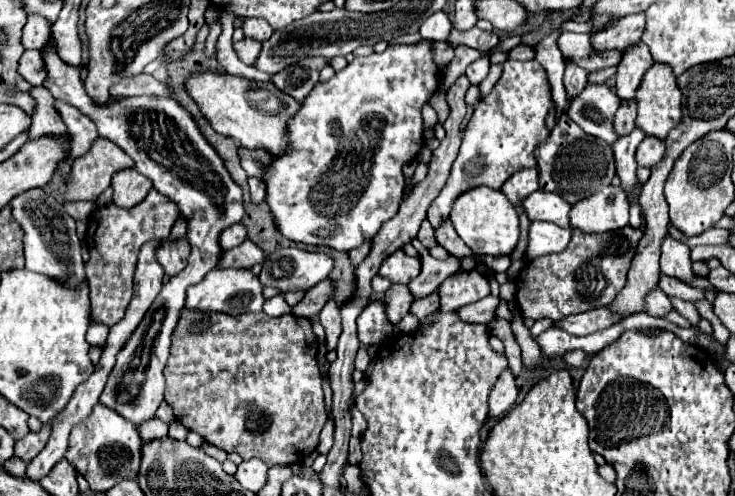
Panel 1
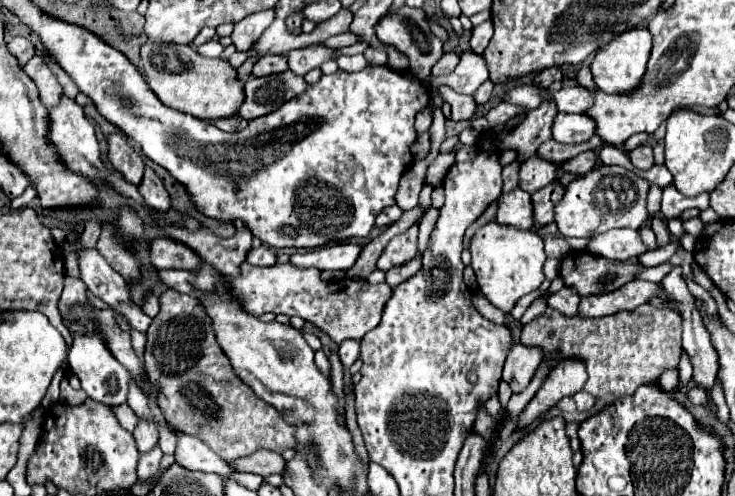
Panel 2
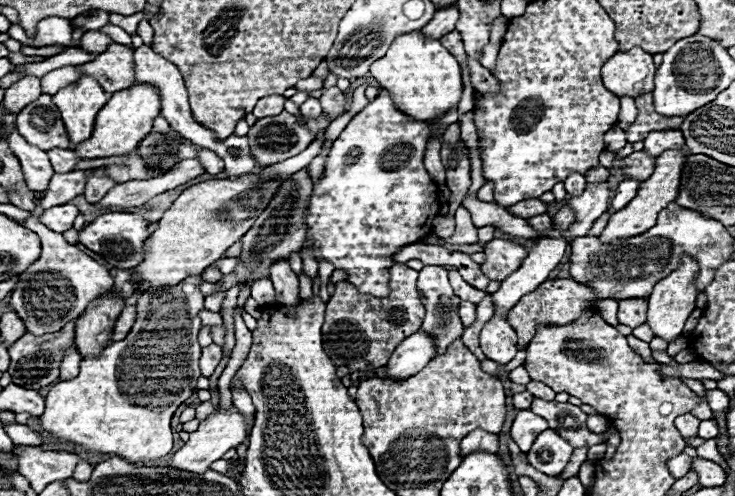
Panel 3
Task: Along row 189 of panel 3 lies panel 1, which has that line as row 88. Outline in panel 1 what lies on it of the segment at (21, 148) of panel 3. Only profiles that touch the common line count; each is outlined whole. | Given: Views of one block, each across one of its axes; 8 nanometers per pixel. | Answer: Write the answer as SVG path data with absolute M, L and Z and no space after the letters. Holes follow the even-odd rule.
M32 86L28 92L36 102L28 136L40 138L40 136L46 136L46 134L60 134L60 136L68 134L68 130L62 122L62 116L54 106L54 98L50 98L48 90L44 86Z

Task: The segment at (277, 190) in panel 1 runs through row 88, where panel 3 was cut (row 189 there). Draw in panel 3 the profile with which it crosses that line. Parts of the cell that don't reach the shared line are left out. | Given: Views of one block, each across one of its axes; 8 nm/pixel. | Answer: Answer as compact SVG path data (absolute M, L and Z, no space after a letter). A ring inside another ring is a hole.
M386 90L380 92L380 96L376 100L372 100L362 112L358 112L350 124L344 128L344 132L334 140L330 152L328 152L328 158L326 158L326 166L324 166L324 172L322 172L322 178L320 182L314 184L314 190L312 190L312 196L308 200L308 208L304 212L304 218L306 218L306 226L308 226L308 232L306 232L306 242L304 246L312 246L312 252L314 252L314 258L316 260L328 260L334 264L336 270L346 270L346 280L350 284L354 284L362 294L368 294L368 296L378 296L378 298L384 298L386 294L390 294L390 286L388 286L388 268L394 266L394 252L398 252L398 248L402 246L408 246L408 244L414 244L418 240L422 240L424 236L430 234L432 230L432 222L430 222L430 228L420 228L428 222L428 218L432 218L436 214L436 206L438 206L438 192L436 192L436 184L432 182L432 178L428 176L426 168L424 168L424 150L426 150L426 142L428 142L428 136L430 136L430 128L436 126L438 122L414 122L410 120L406 114L402 114L400 110L394 108L392 104L392 98Z

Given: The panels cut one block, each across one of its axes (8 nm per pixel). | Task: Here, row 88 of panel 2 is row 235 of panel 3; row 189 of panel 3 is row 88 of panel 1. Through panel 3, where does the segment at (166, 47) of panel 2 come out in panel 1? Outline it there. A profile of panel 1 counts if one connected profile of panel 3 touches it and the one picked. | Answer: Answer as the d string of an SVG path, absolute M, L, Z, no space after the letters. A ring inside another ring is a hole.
M198 72L186 80L186 90L198 102L212 128L230 136L240 146L266 150L272 156L278 156L290 144L290 138L286 138L286 126L288 120L300 110L300 102L282 94L282 90L278 90L272 82L252 82L226 72Z

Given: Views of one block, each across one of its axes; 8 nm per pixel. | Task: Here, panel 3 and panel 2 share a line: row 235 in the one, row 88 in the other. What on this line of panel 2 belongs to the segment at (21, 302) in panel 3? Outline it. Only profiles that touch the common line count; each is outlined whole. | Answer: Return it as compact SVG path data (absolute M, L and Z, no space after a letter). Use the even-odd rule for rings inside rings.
M36 54L26 66L24 72L30 76L30 80L38 86L38 94L40 94L40 102L44 106L52 106L54 102L58 102L60 94L62 94L62 86L58 84L56 76L48 70L48 66L44 64L42 56Z

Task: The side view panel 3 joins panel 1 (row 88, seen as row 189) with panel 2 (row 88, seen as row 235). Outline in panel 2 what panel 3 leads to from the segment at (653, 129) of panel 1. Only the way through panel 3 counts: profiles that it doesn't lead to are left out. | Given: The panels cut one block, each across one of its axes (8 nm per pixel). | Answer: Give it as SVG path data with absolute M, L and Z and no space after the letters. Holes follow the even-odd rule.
M644 26L622 32L606 48L602 48L596 54L594 62L590 64L596 86L606 94L630 94L630 92L638 90L640 84L642 84L642 78L646 74L646 64L650 60L650 50L652 50L652 36Z

